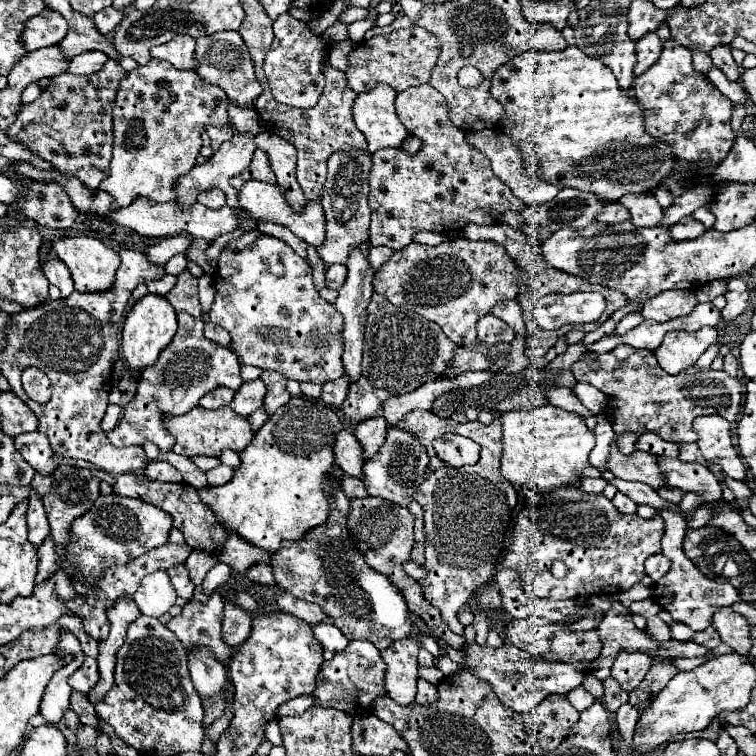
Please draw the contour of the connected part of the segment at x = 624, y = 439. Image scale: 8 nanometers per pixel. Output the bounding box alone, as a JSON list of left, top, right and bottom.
[617,431,637,455]

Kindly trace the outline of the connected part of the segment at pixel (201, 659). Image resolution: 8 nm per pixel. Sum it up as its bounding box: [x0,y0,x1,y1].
[187,647,227,699]

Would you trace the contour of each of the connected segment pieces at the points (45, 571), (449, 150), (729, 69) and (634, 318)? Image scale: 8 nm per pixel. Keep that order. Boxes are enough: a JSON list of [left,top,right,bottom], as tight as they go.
[[35,537,57,585],[369,85,523,251],[711,47,741,81],[615,313,643,335]]

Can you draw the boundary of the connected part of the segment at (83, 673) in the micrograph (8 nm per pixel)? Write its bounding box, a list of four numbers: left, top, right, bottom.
[69,657,99,693]

